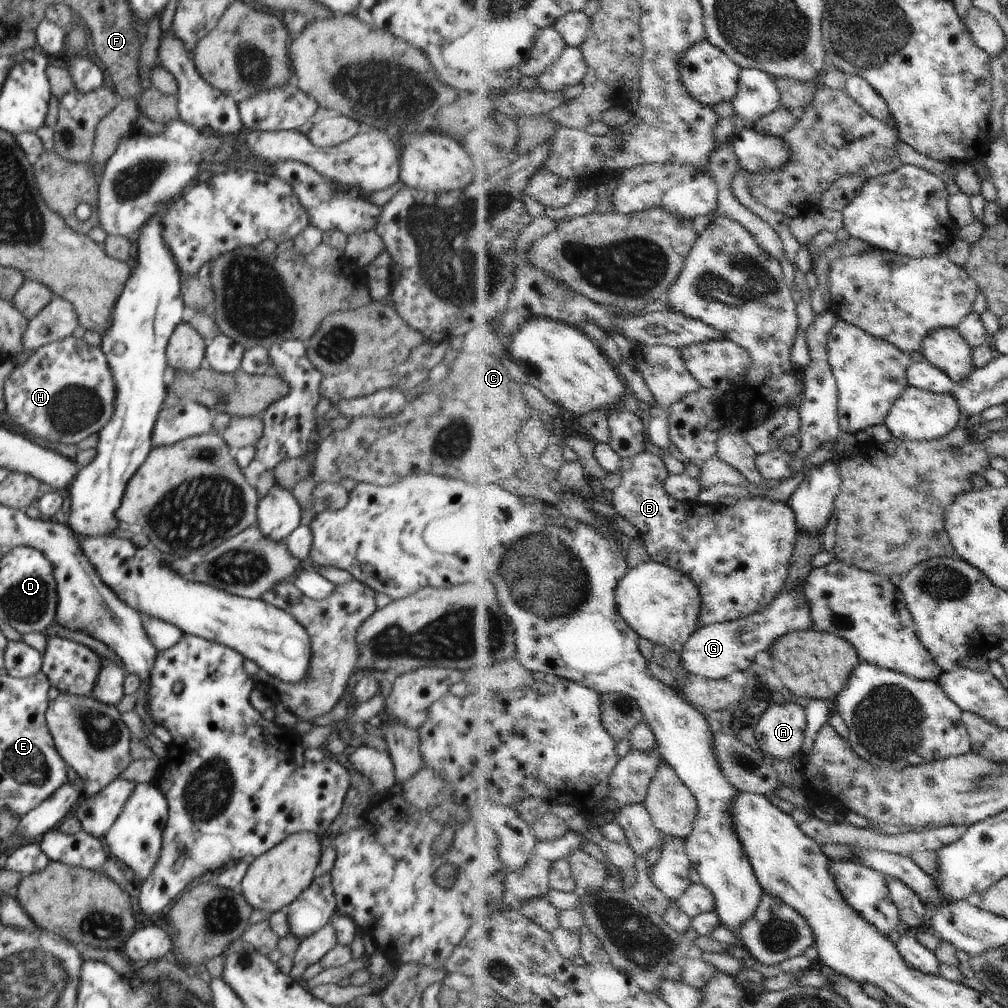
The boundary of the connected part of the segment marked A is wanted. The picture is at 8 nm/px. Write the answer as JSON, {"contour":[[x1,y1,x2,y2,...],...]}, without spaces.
{"contour":[[805,702,775,703,758,726,757,740,768,758,792,760,802,753,808,726]]}

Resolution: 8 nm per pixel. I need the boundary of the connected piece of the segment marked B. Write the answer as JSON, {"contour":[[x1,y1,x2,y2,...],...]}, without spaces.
{"contour":[[650,452,631,458,624,457,621,475,623,482,614,490,612,505,622,518,638,528,652,560,681,571,695,581,703,597,700,627,732,623,760,613,762,609,771,606,787,588,796,546,802,532,799,517,789,502,772,501,767,497,742,499,732,504,728,501,703,504,696,499,678,501,667,492,670,470,666,462]]}

